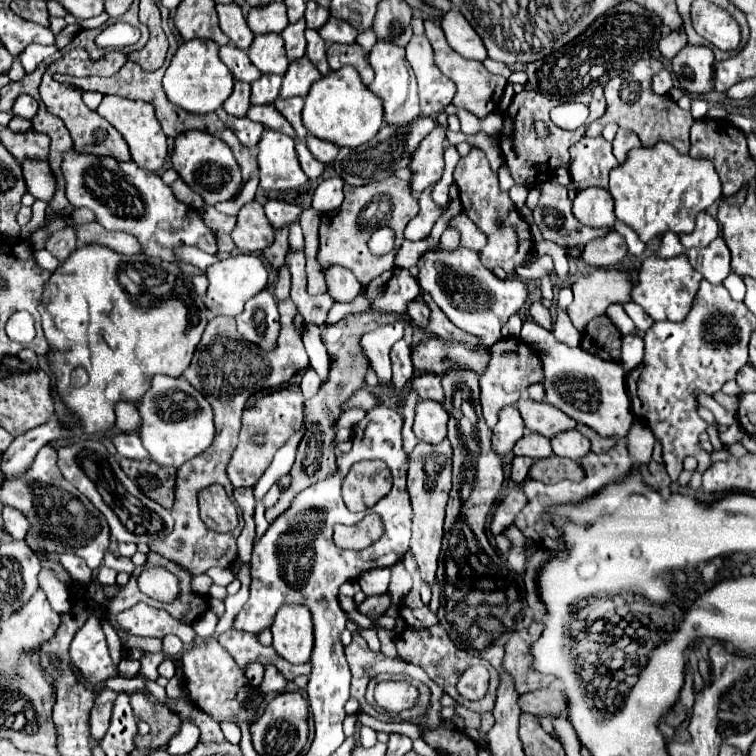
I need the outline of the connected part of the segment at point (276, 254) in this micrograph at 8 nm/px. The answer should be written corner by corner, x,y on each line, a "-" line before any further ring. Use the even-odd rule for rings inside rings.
289,227
277,231
273,245
263,251
263,257
269,261
269,265
271,265
273,269
279,269
279,267
285,263
285,255
287,255
287,251
289,251
287,233
289,233

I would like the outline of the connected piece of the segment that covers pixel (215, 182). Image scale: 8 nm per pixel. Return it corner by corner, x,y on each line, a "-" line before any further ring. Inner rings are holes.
185,131
175,139
175,147
173,147
173,169
179,173
179,177
195,191
203,197
205,203
215,205
219,201
229,201
237,195
239,187
241,187
241,167
237,165
229,145
225,145
225,141
205,133
205,131

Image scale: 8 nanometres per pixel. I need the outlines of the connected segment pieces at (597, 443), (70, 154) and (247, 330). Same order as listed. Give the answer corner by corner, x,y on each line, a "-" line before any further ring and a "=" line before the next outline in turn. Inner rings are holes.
577,425
577,429
591,441
591,451
593,453
607,453
613,447
613,443
615,443
613,437
601,437
593,429
589,429
587,425
=
77,149
63,151
61,171
65,177
67,201
79,209
89,207
97,221
109,231
125,231
139,239
143,253
173,263
175,245
195,245
205,253
217,253
217,239
203,223
201,213
179,203
157,173
141,169
135,161
117,161
115,157
95,157
=
269,289
257,293
245,303
245,309
237,321
237,331
247,339
255,341
263,351
271,351
275,347
279,335
279,313
277,301

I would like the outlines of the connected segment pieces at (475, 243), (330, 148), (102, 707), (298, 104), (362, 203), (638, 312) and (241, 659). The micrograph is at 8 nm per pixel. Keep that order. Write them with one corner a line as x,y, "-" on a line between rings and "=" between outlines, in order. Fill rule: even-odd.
457,215
449,225
457,227
461,231
461,245
465,245
467,249
481,251
485,247
485,243
487,243
485,233
481,233
481,229
477,229
477,225
473,221
469,221
467,215
=
309,135
309,137
305,139
305,143
307,143
311,155
313,155
317,161
325,163
325,165
331,163
331,161
337,157
339,147
333,145
333,143
329,143
329,141
319,141
317,137
311,137
311,135
=
103,687
103,691
95,699
95,705
93,705
93,711
91,711
91,737
95,741
99,741
109,727
115,697
117,697
117,691
111,691
109,687
=
291,97
291,99
277,99
273,103
277,107
277,111
293,125
295,133
299,135
299,139
305,139
307,135
307,129
303,127
303,121
301,121
301,109
303,109
303,99
301,97
=
387,177
383,181
373,181
361,187
345,185
345,201
335,213
325,213
321,215
321,225
319,225
319,253
317,261
321,265
321,271
325,271
331,265
341,265
347,267
355,273
361,285
367,285
375,277
379,277
385,271
391,271
393,257
403,243
403,229
405,225
417,215
417,199
409,191
409,183
401,181
397,177
-
379,227
391,227
395,231
395,249
387,253
385,257
373,257
367,249
367,239
373,231
=
629,302
624,303
622,306
628,316
633,320
636,328
639,329
639,333
645,333
653,325
653,319
639,305
=
229,629
219,637
219,643
231,653
231,657
237,661
237,665
245,667
247,663
258,662
262,665
274,665
283,674
287,681
293,681
297,675
309,675
311,665
291,665
275,653
275,649
269,645
261,645
255,633
241,633
237,629

